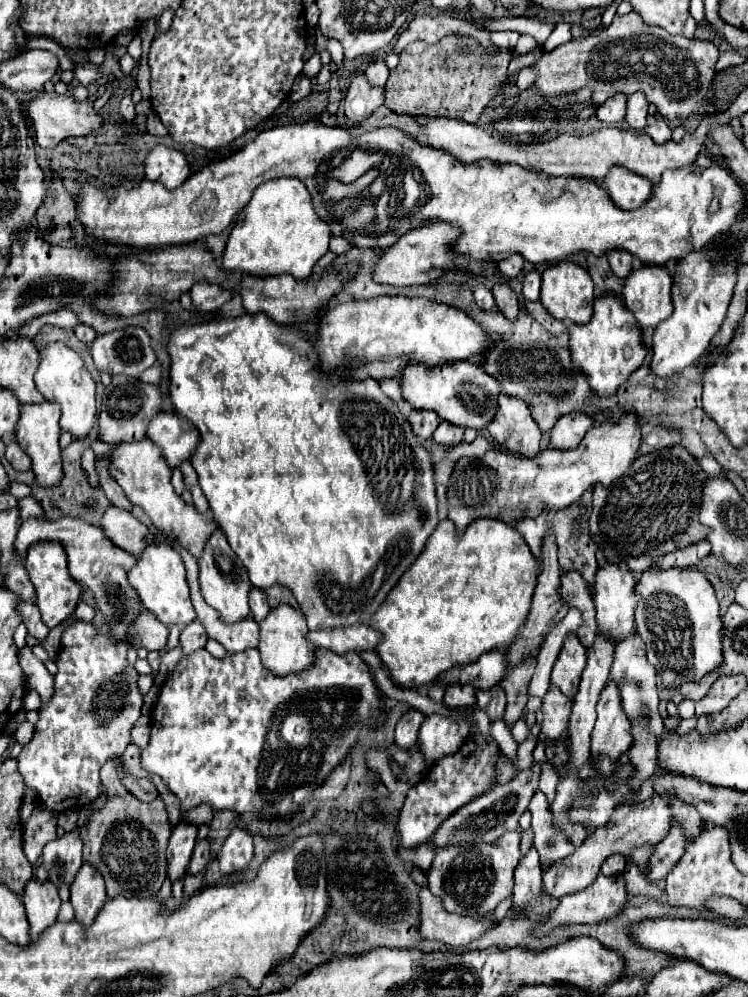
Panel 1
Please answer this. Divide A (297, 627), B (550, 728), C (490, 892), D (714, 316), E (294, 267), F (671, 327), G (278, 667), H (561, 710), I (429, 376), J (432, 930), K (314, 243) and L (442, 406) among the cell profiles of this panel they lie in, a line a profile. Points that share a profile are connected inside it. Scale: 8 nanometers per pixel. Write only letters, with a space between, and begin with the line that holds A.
A G
B H
C
D F
E K
I L
J

